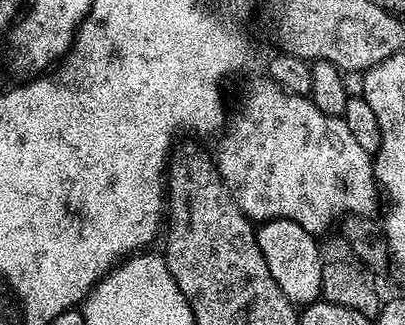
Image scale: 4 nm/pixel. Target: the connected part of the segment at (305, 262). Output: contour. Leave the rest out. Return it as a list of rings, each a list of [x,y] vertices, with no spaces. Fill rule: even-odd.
[[[264,220],[257,225],[256,231],[260,254],[264,254],[264,262],[268,262],[268,270],[272,278],[276,278],[276,286],[280,286],[296,306],[315,303],[322,294],[322,259],[315,233],[304,230],[304,226],[291,220]]]

